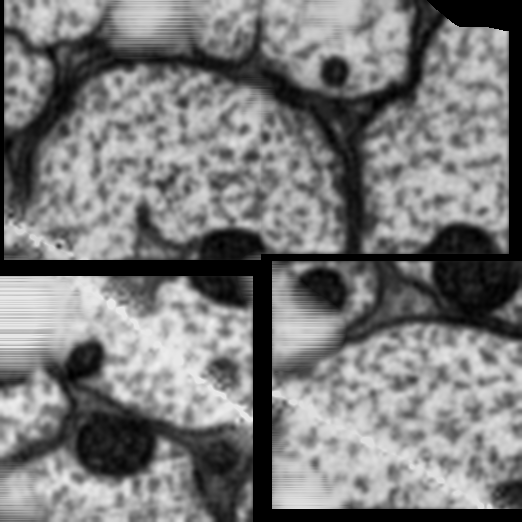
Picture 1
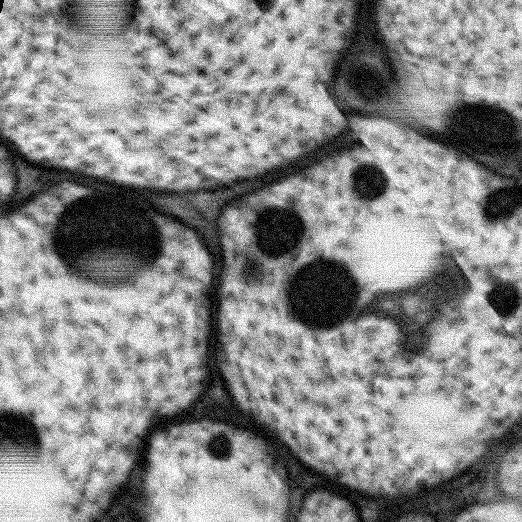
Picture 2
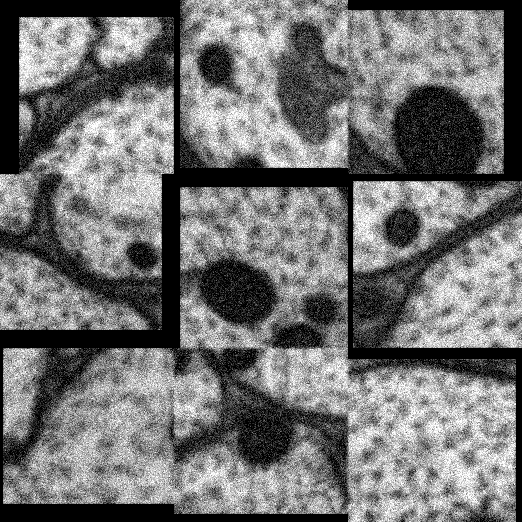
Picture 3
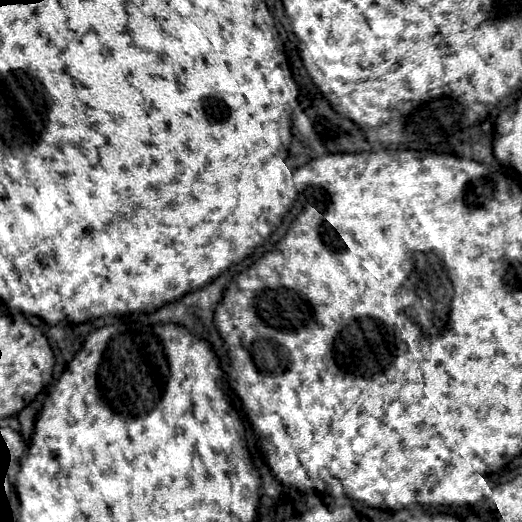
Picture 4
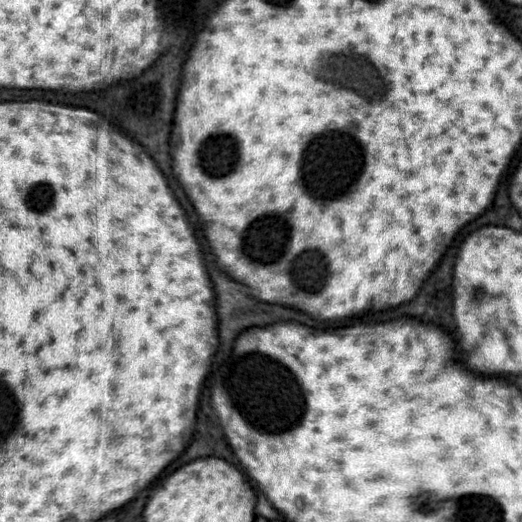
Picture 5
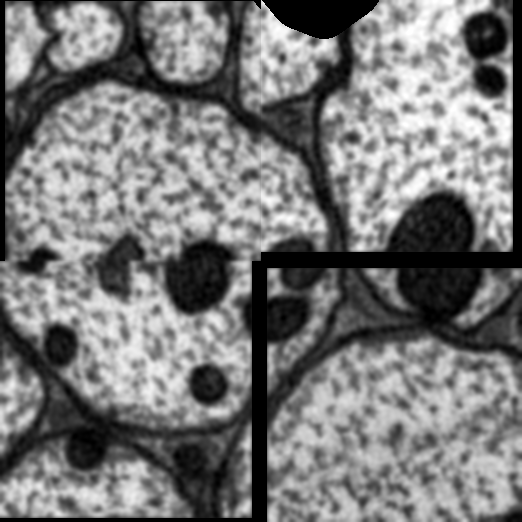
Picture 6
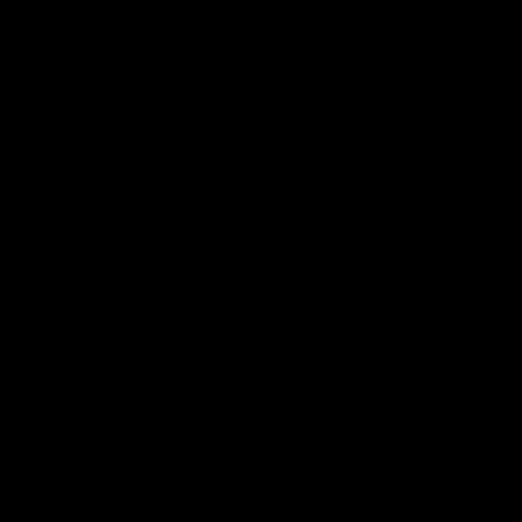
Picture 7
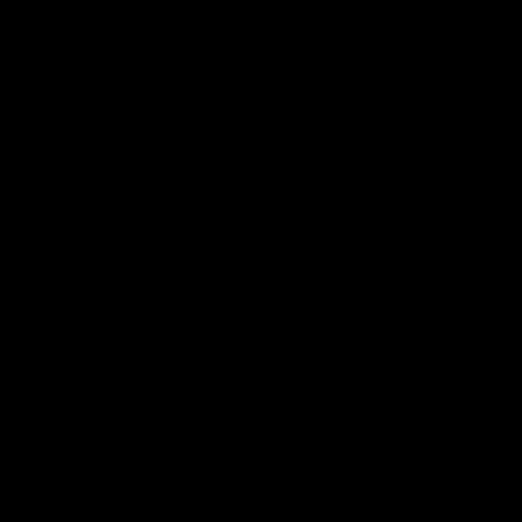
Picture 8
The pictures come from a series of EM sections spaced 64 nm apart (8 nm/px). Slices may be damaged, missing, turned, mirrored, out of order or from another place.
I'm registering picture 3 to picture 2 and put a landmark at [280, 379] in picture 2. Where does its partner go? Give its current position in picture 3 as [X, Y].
[277, 212]

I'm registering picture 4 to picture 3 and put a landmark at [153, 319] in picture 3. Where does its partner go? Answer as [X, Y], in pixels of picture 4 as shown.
[274, 480]

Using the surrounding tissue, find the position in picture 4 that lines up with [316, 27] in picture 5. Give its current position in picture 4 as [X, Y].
[460, 238]

